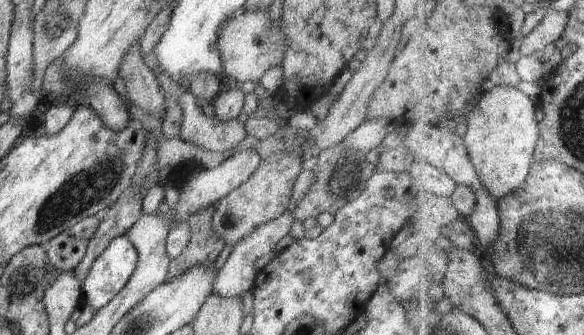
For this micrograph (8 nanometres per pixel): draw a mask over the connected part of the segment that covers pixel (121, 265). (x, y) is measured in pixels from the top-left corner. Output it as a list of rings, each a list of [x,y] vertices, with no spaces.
[[[124,234],[113,239],[81,285],[81,302],[95,311],[106,307],[125,287],[137,265],[138,252],[129,237]]]

